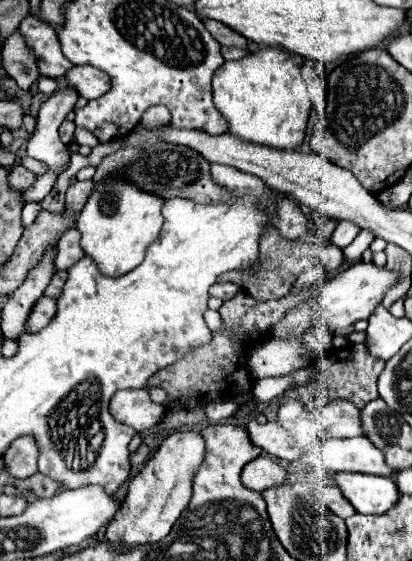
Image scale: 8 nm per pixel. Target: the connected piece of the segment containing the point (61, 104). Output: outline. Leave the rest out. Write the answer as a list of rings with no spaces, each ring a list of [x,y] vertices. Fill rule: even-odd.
[[[66,86],[56,90],[40,108],[36,130],[28,142],[28,156],[46,162],[50,170],[60,168],[68,162],[66,144],[62,144],[62,140],[58,138],[58,128],[68,112],[74,110],[78,98],[78,92]]]

